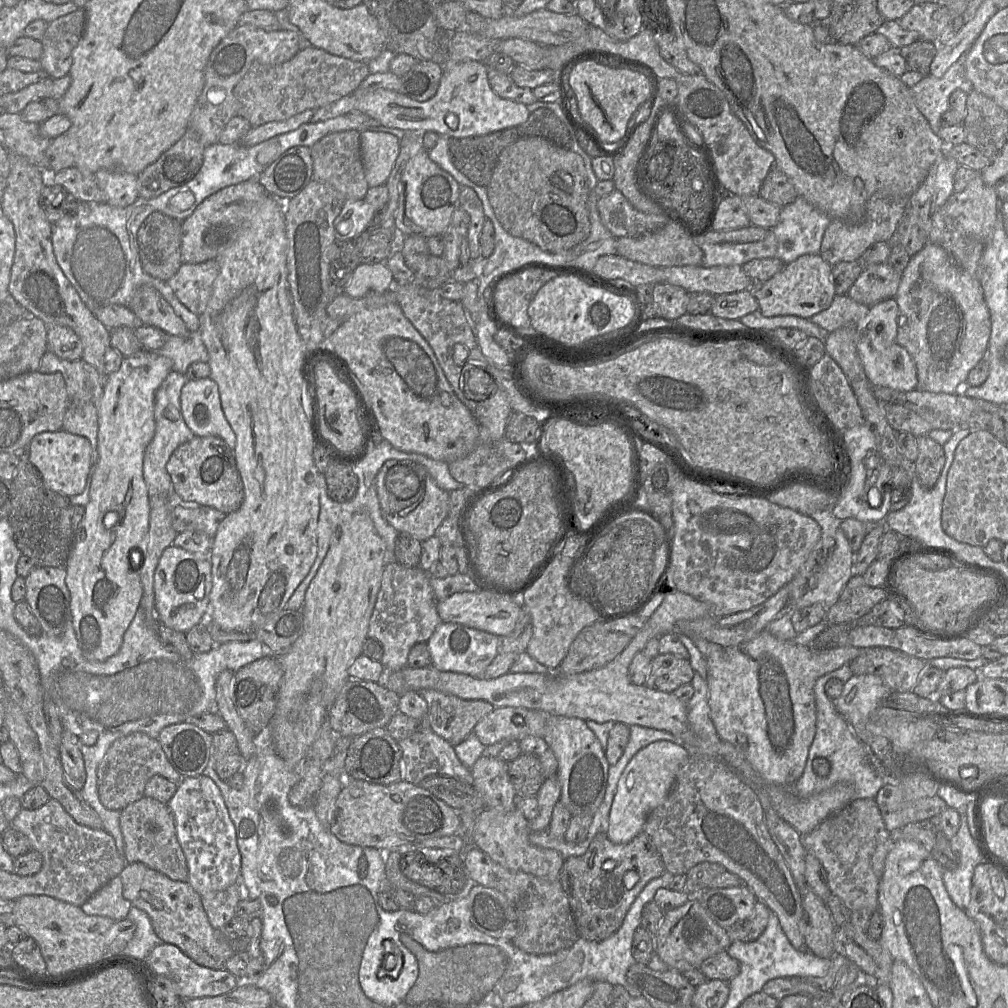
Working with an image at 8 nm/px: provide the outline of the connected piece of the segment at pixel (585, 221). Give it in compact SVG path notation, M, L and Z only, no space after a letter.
M522 138L507 146L486 188L489 202L503 228L544 251L568 251L584 242L591 233L589 179L584 161L571 149L546 138Z

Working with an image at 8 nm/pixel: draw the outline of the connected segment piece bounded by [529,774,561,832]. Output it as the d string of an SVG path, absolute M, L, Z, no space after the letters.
M557 774L545 779L536 794L538 815L529 821L530 832L544 831L548 828L554 805L560 800L560 794Z

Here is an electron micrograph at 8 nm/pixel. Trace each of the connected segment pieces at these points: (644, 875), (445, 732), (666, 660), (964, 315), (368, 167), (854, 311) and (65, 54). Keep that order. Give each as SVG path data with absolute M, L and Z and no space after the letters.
M645 832L623 844L612 843L605 833L596 834L584 854L564 860L559 874L579 936L599 942L613 935L645 885L665 871L660 853Z
M436 689L419 693L428 706L431 730L452 746L464 741L477 722L494 709L485 700L465 700Z
M658 654L652 659L645 685L653 690L672 693L679 686L691 683L693 675L688 659L673 654Z
M930 242L910 258L901 275L894 297L899 307L896 339L915 363L917 388L958 393L967 385L970 370L986 355L991 335L981 283L960 268L943 247Z
M364 130L360 132L361 155L369 187L383 185L399 155L400 140L393 134Z
M836 294L831 305L812 316L810 320L828 332L832 332L846 325L856 325L866 316L869 308L854 301L847 294Z
M79 8L48 24L41 39L42 54L39 61L49 77L58 79L69 74L72 52L82 37L85 21L85 11Z

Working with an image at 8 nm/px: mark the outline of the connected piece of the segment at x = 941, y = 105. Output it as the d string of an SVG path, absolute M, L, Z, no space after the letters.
M962 54L941 78L927 75L915 85L908 87L918 110L935 134L941 129L941 115L950 109L951 93L956 89L966 94L973 90L972 83L965 76L965 58L966 54Z

